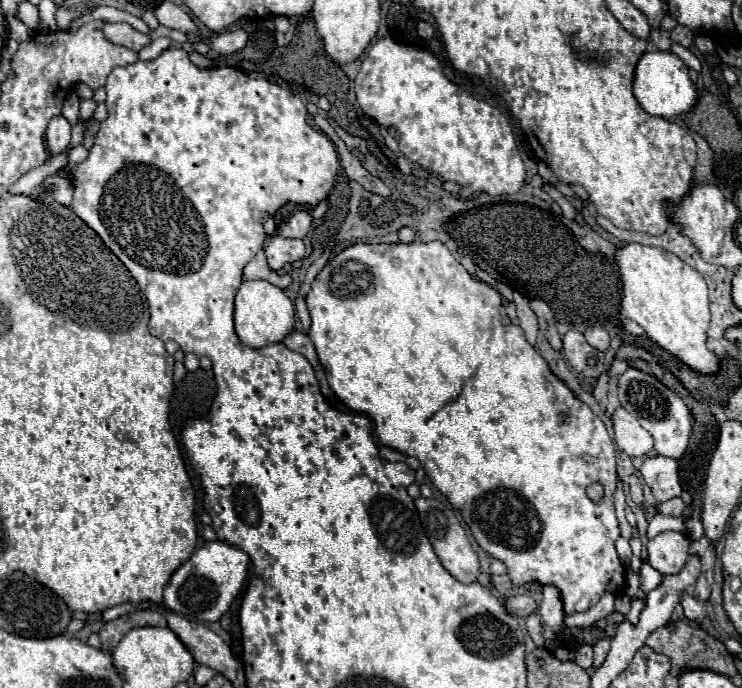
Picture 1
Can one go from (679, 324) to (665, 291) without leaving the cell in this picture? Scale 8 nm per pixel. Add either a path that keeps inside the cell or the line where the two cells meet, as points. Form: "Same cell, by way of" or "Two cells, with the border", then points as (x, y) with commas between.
Same cell, by way of (675, 306)

